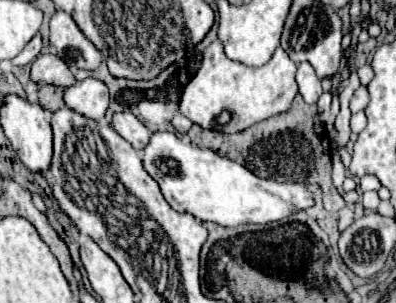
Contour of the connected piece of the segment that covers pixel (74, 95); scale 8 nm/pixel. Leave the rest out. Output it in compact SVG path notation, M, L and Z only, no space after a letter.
M88 77L66 89L64 103L68 109L72 109L76 113L80 113L88 119L100 121L106 115L110 97L108 97L106 85L100 79Z

